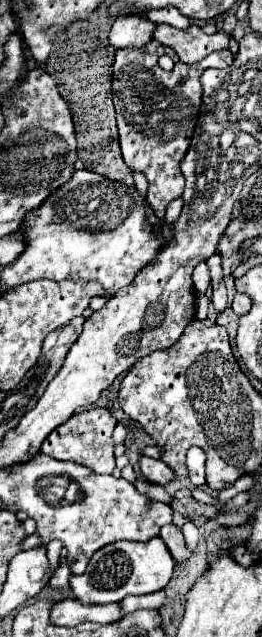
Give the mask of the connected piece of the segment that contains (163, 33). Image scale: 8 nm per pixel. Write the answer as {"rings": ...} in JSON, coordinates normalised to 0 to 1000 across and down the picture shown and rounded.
{"rings":[[[603,39],[588,49],[588,61],[664,77],[664,83],[687,89],[695,99],[756,99],[786,86],[878,74],[878,55],[863,49],[786,55],[756,39],[725,39],[718,46]]]}

